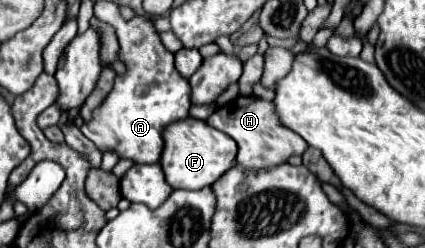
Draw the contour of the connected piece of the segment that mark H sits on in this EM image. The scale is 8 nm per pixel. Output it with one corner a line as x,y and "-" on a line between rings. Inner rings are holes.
236,97
234,101
218,107
208,119
208,125
214,129
226,133
232,137
238,145
238,157
236,163
248,169
268,169
272,165
286,163
292,155
302,155
306,151
306,141
284,127
276,115
276,107
270,101
264,101
260,97

